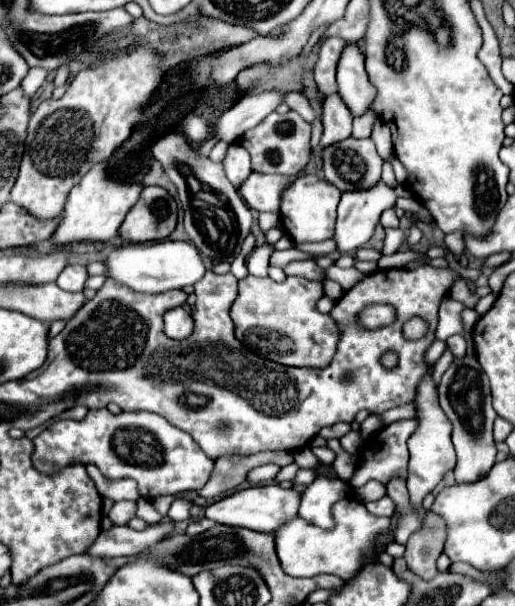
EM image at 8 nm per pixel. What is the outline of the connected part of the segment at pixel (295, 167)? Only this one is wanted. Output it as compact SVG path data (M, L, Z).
M289 110L287 114L271 112L265 120L261 120L261 124L257 124L257 128L245 132L243 146L251 154L253 172L295 176L305 168L309 160L309 154L311 154L309 138L311 138L311 126L297 112L293 110Z

